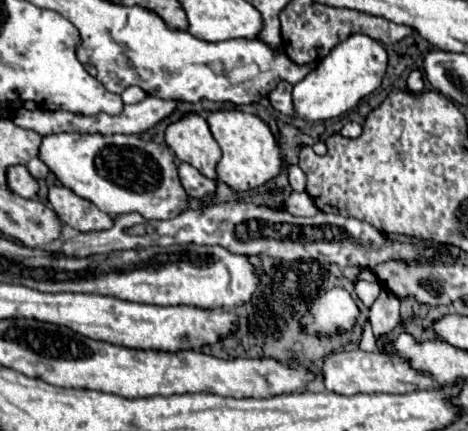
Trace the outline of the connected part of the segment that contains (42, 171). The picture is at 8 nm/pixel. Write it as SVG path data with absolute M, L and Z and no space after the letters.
M34 157L32 161L28 161L26 167L28 167L28 171L32 173L34 179L44 179L44 177L48 175L48 171L50 171L50 169L48 169L48 167L38 159L38 157Z

